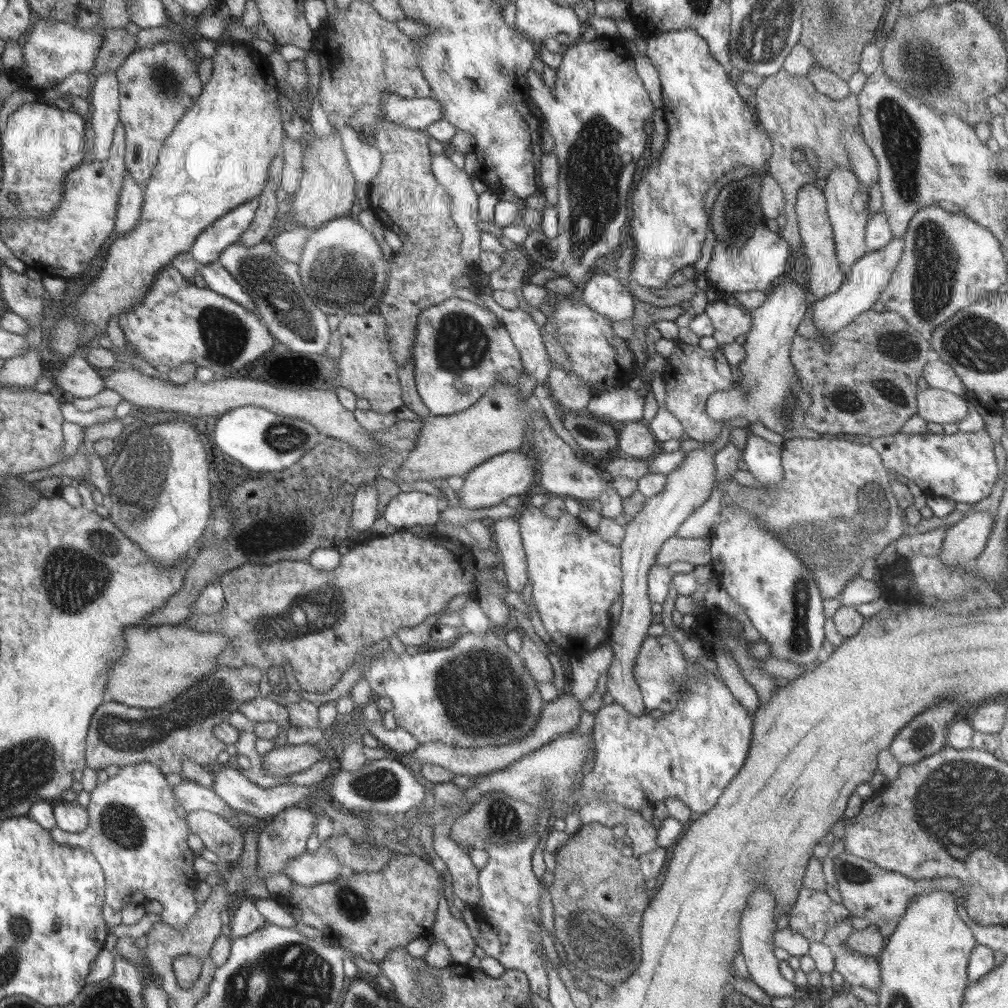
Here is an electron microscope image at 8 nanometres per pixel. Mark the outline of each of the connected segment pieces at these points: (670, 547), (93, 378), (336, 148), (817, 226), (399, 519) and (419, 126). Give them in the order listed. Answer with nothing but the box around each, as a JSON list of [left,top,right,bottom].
[[657,522,717,568],[43,346,105,400],[287,130,355,230],[795,184,845,300],[381,492,439,530],[381,92,443,132]]

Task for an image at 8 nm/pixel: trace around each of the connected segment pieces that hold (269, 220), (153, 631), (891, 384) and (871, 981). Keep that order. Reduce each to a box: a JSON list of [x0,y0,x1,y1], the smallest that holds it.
[[237,160,283,246],[109,622,229,710],[789,308,931,440],[833,942,881,994]]

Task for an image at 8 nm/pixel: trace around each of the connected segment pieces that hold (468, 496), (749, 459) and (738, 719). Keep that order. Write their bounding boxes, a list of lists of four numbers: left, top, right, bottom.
[[457,450,535,510],[743,428,783,486],[579,662,753,814]]

